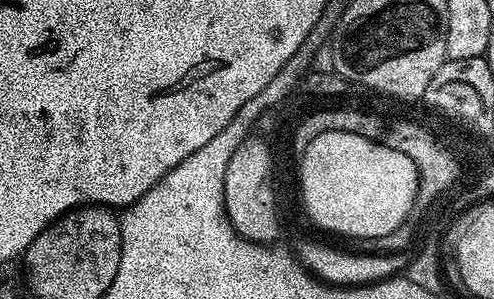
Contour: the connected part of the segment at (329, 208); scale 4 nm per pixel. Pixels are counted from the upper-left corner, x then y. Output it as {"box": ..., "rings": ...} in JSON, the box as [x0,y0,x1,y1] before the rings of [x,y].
{"box":[299,132,418,237],"rings":[[[323,132],[307,144],[299,162],[299,173],[304,177],[304,199],[300,203],[305,209],[304,217],[315,220],[315,224],[319,224],[319,228],[327,228],[327,232],[350,232],[363,237],[376,232],[389,234],[395,232],[413,211],[418,184],[417,168],[407,156],[385,146],[384,141],[364,139],[352,132]]]}

